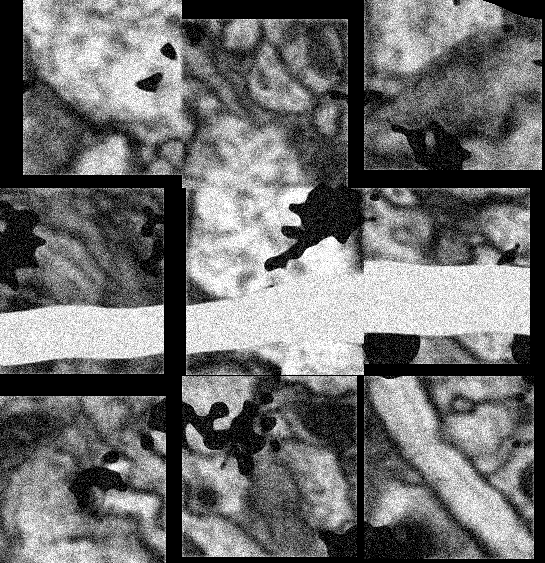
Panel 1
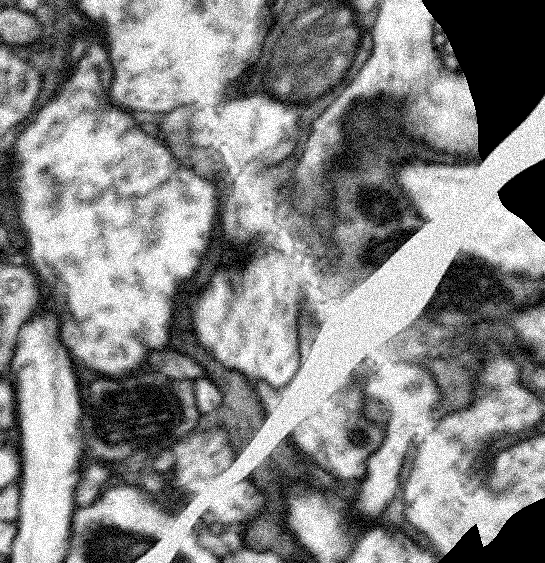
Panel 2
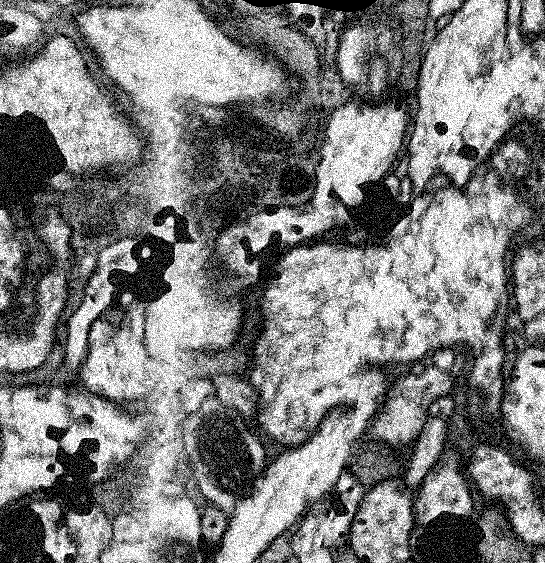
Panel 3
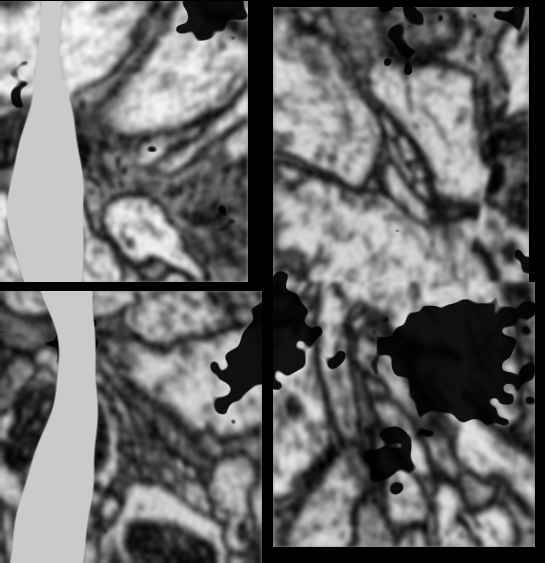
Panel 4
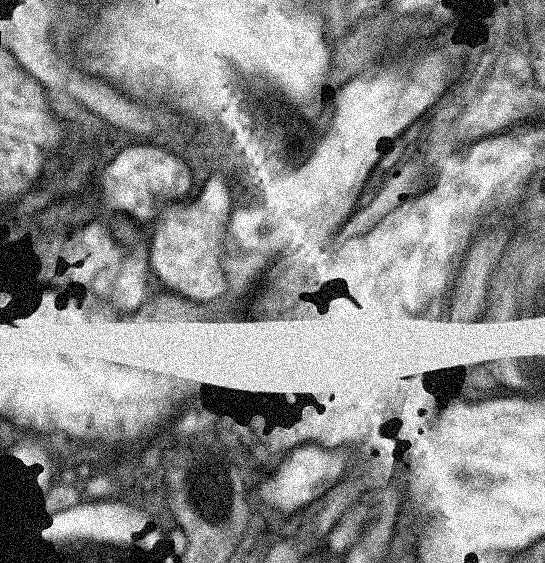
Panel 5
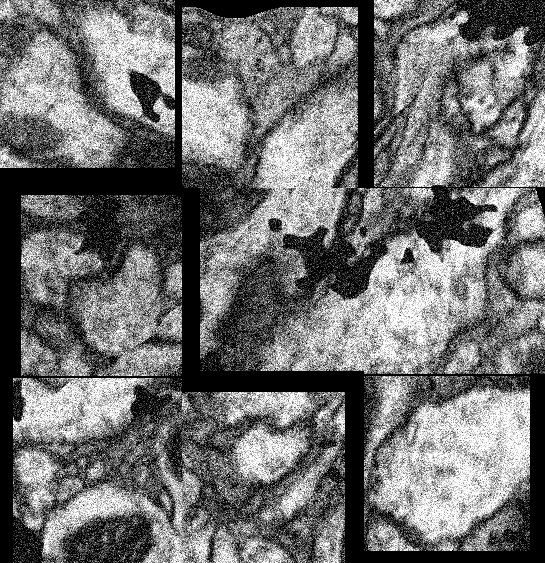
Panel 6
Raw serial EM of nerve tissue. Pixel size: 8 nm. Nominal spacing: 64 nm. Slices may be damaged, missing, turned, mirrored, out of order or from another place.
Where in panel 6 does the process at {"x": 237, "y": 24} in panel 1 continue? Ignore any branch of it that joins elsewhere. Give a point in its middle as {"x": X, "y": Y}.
{"x": 531, "y": 270}

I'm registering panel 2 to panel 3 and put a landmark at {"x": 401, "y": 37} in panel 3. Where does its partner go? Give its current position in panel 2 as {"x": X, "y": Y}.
{"x": 300, "y": 26}

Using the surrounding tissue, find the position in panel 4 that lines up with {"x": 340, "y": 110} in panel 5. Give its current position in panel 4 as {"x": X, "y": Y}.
{"x": 465, "y": 95}

